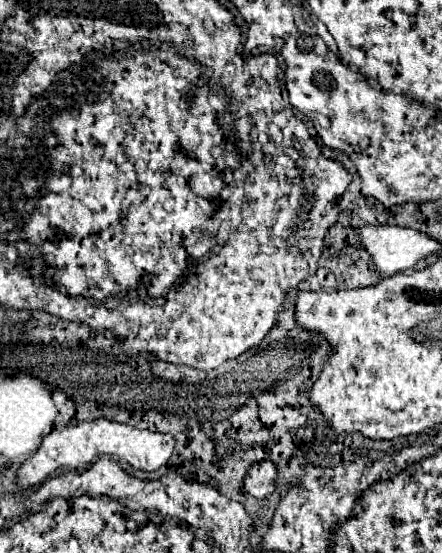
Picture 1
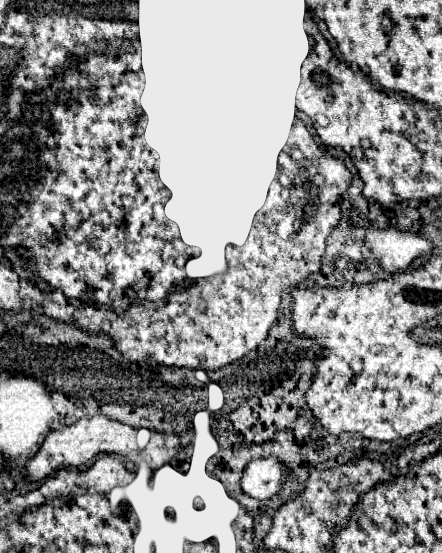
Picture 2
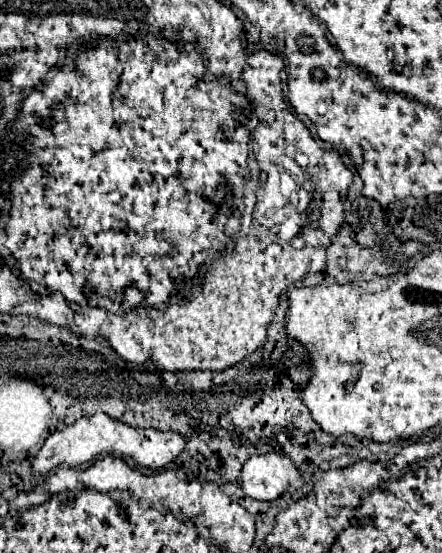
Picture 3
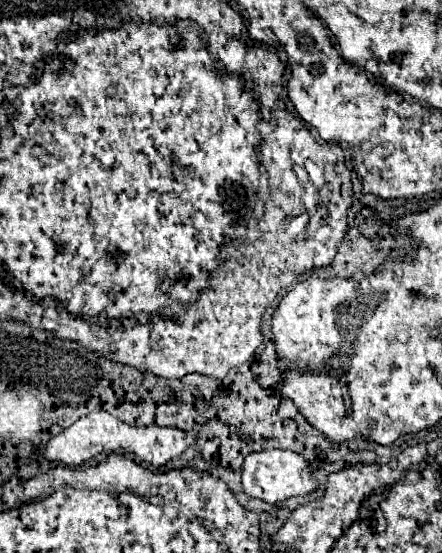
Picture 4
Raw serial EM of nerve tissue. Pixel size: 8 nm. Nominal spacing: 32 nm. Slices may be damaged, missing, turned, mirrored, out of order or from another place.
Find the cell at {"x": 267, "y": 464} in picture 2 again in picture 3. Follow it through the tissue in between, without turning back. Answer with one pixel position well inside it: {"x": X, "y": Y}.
{"x": 265, "y": 477}

